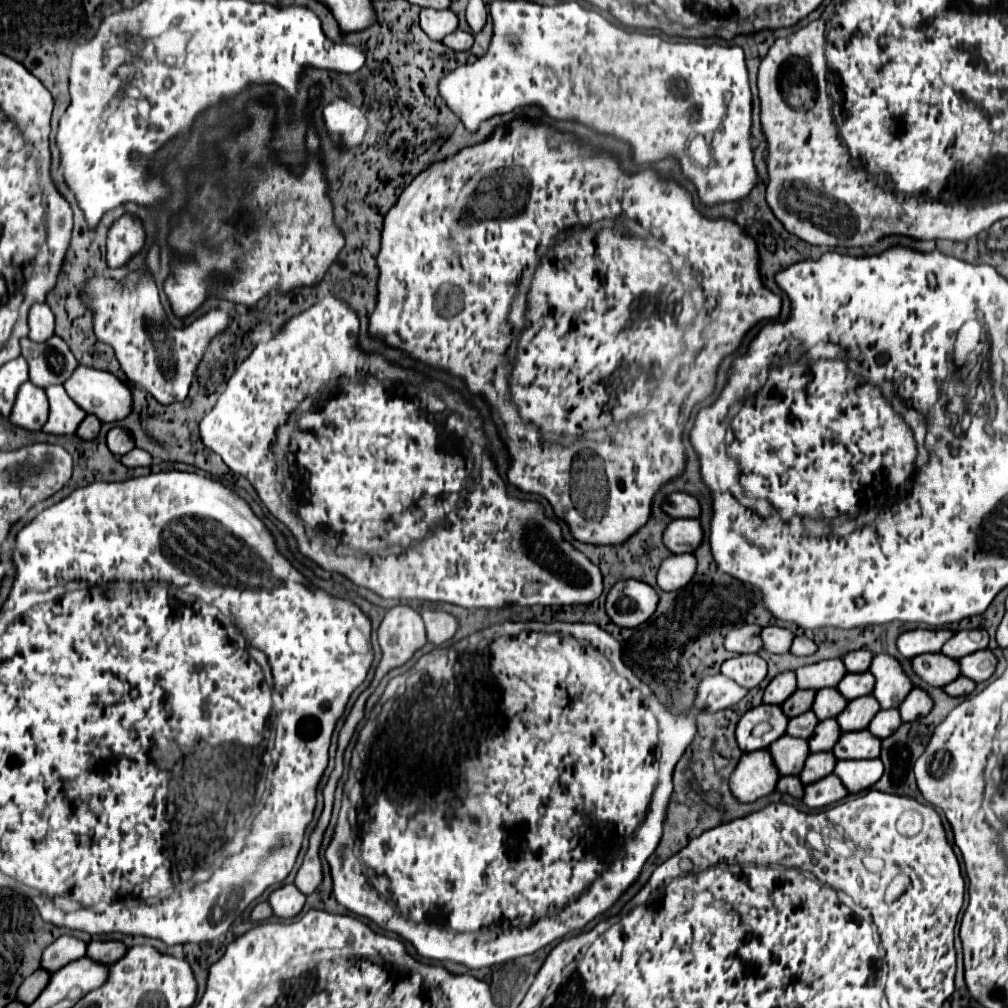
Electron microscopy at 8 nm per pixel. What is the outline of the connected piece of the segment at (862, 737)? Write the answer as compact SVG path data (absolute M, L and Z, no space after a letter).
M869 730L859 732L843 732L839 742L833 748L833 754L837 760L861 760L861 758L879 758L881 740L877 736L871 736Z

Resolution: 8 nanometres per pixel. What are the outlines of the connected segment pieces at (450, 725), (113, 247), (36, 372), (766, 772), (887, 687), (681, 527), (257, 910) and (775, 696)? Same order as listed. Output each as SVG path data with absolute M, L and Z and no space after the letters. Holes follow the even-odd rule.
M505 622L505 624L495 624L491 628L485 628L483 632L475 632L469 638L463 638L451 644L449 648L433 650L429 662L425 662L423 672L417 666L413 666L411 670L407 670L401 676L395 676L389 682L389 686L385 688L385 694L381 696L375 710L371 712L367 726L359 734L359 742L355 746L359 766L355 766L349 772L350 777L343 786L344 793L347 793L347 798L351 800L351 810L346 820L338 819L332 841L324 854L331 866L333 894L337 894L337 902L341 906L345 906L357 916L363 916L375 922L377 926L389 932L397 932L401 938L411 942L421 956L429 960L439 960L439 962L453 960L453 962L465 964L467 968L501 964L513 958L533 954L539 948L545 948L551 942L565 938L569 932L579 932L597 914L611 908L613 902L621 896L621 892L635 882L645 860L653 854L653 850L659 844L667 800L673 792L671 774L675 764L683 756L685 748L691 744L695 736L695 714L731 708L747 694L747 690L743 690L737 682L733 682L723 674L709 676L699 684L695 708L687 716L675 718L659 704L650 687L643 684L629 666L625 666L621 646L609 632L601 630L597 624L581 624L581 622L550 623L544 628L546 630L541 630L539 626L533 626L533 624ZM657 732L659 732L659 762L655 758Z
M121 216L107 234L107 266L123 268L145 246L145 230L141 220Z
M53 336L43 344L35 344L33 340L23 338L21 356L29 364L29 380L39 388L63 384L63 380L67 380L67 376L71 376L71 372L77 368L73 352L59 336Z
M755 750L741 756L731 774L731 792L739 802L755 802L775 790L779 772L771 760L771 752Z
M877 654L869 670L877 678L873 696L879 700L881 708L897 708L913 688L913 682L903 672L899 660L889 654Z
M673 520L665 534L663 534L663 542L665 546L673 552L673 554L685 554L685 552L695 552L695 548L699 548L703 540L703 528L699 524L699 520Z
M261 902L261 904L257 904L257 906L253 908L251 918L253 918L253 920L267 920L267 918L271 918L271 914L273 914L273 910L271 910L269 902Z
M791 670L781 672L769 682L769 686L765 690L765 696L763 696L763 702L767 702L767 704L783 704L783 700L787 700L795 690L797 690L795 672L791 672Z

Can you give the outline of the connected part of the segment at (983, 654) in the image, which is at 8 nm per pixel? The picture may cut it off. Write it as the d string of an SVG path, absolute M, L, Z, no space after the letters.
M985 648L985 650L979 650L979 652L973 652L969 656L963 656L959 660L961 664L961 674L975 680L975 682L983 682L983 680L989 680L991 674L995 672L995 666L997 666L997 656Z

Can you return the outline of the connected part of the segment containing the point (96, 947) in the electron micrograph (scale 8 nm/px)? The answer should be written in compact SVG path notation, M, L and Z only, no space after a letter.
M91 942L87 948L87 956L101 964L115 964L127 952L123 942Z

